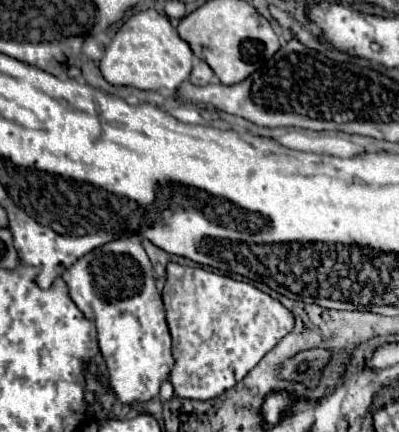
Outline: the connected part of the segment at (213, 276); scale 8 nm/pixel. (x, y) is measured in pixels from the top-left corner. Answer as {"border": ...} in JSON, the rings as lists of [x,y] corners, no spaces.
{"border":[[[174,262],[166,266],[164,308],[174,356],[170,380],[180,398],[220,396],[240,382],[294,326],[292,312],[250,282]]]}

